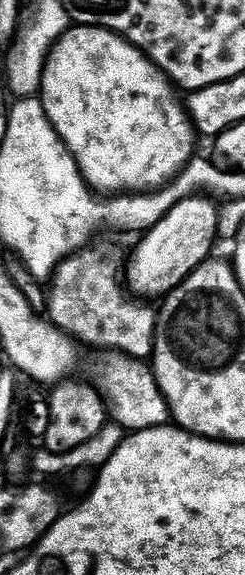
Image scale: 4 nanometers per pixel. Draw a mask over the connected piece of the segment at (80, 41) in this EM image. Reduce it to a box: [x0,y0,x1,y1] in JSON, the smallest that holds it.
[39,25,195,191]

